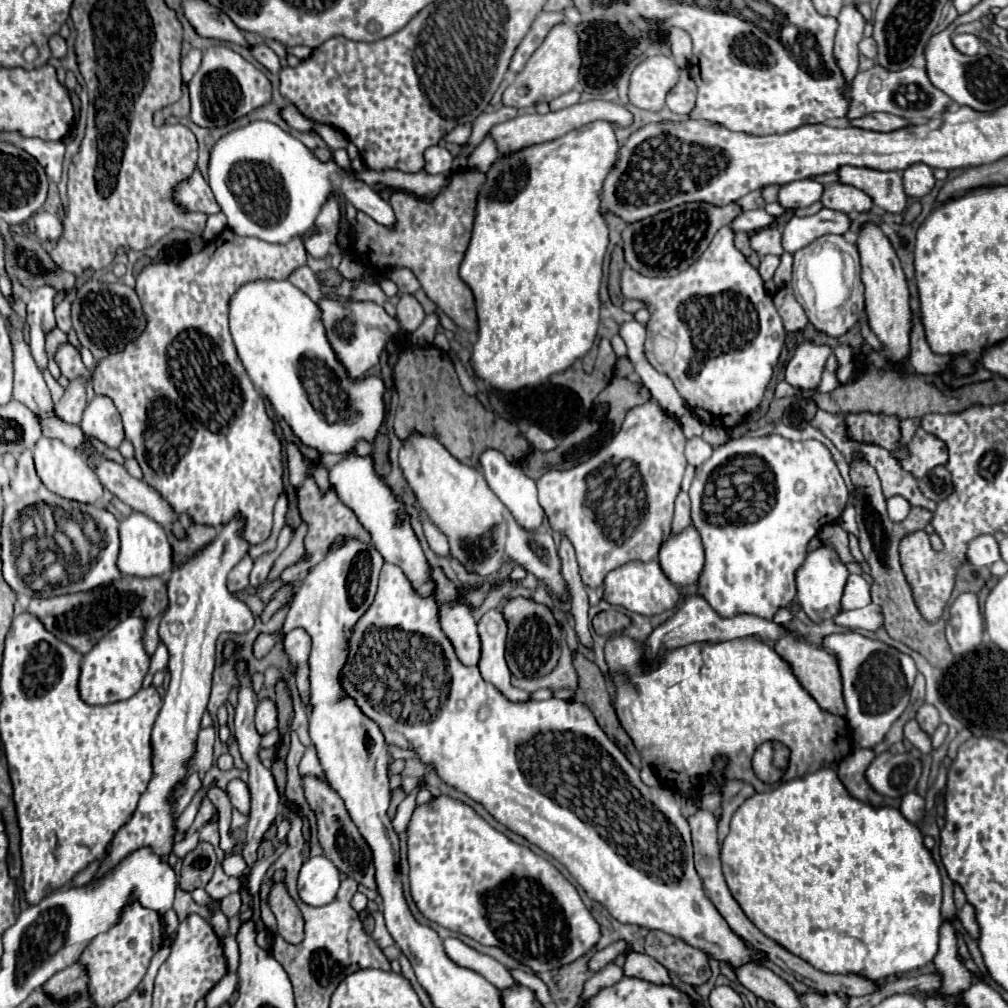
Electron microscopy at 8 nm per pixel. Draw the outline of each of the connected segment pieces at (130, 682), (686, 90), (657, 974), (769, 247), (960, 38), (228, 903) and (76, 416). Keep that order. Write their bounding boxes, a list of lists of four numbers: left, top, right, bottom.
[[78,616,150,704],[666,72,696,116],[624,950,670,984],[750,228,782,258],[952,34,980,56],[222,896,242,918],[56,376,86,424]]

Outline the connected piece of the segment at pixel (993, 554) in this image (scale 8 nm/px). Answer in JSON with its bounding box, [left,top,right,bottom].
[968,536,1000,566]

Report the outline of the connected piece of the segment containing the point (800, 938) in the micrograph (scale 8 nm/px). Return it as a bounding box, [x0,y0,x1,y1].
[722,768,942,980]

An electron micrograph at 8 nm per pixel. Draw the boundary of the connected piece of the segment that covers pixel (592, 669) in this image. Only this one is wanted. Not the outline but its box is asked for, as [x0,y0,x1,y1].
[574,654,642,770]

